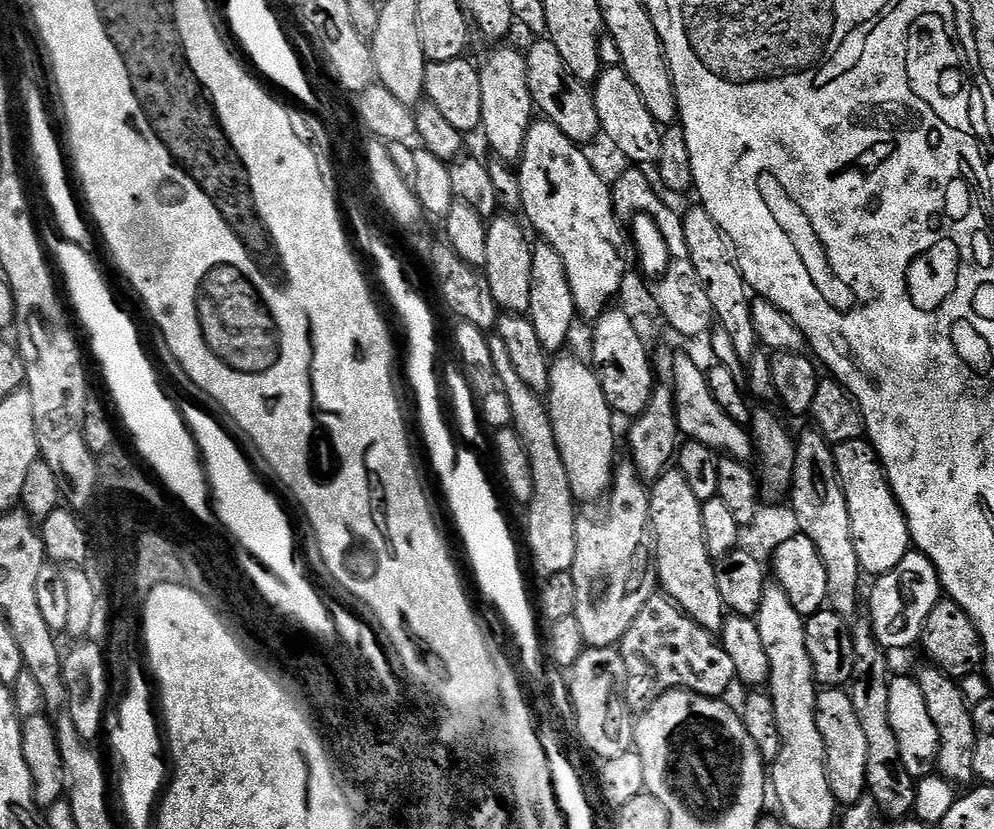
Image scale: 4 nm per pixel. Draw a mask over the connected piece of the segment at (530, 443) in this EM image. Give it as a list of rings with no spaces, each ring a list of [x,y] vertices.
[[[492,334],[488,336],[490,358],[494,358],[494,370],[502,382],[506,398],[510,398],[511,427],[516,429],[518,438],[522,438],[522,446],[526,446],[526,454],[530,458],[530,474],[534,478],[534,490],[528,508],[528,548],[532,554],[532,562],[540,571],[541,577],[571,572],[576,549],[576,517],[578,501],[570,490],[570,478],[566,475],[566,465],[562,462],[562,454],[558,450],[558,442],[554,438],[554,426],[548,413],[548,405],[541,393],[530,390],[521,376],[514,371],[514,366],[506,351],[506,342]]]

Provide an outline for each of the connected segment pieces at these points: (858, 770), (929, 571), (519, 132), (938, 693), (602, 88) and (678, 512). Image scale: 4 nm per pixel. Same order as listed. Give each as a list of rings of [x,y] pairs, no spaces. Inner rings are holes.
[[[824,688],[817,691],[816,721],[818,722],[818,734],[822,734],[824,743],[826,778],[830,782],[830,790],[834,794],[837,805],[847,806],[858,802],[866,795],[868,786],[866,778],[868,749],[851,695],[844,688]]]
[[[909,550],[906,558],[902,558],[902,562],[894,566],[894,570],[879,577],[873,584],[876,585],[873,586],[872,593],[866,596],[866,615],[872,621],[872,629],[880,645],[886,650],[915,645],[926,626],[926,618],[930,618],[930,610],[934,610],[934,606],[942,599],[942,581],[936,573],[936,564],[930,562],[930,558],[923,556],[919,550]]]
[[[496,46],[479,65],[482,84],[482,118],[480,128],[484,140],[493,148],[499,159],[519,161],[528,129],[534,123],[534,105],[528,85],[528,61],[523,51],[515,52],[508,46]],[[533,112],[533,116],[532,116]]]
[[[927,666],[914,672],[914,679],[926,694],[926,710],[930,718],[934,718],[934,726],[938,726],[938,758],[936,759],[936,772],[953,786],[960,784],[971,785],[976,780],[974,774],[974,718],[972,708],[966,702],[959,683],[953,677],[947,676],[944,671],[935,666]]]
[[[605,67],[595,82],[592,97],[594,106],[598,110],[601,133],[610,138],[633,165],[655,165],[659,158],[662,128],[650,114],[650,110],[646,110],[642,102],[642,94],[638,94],[634,82],[630,82],[623,68]]]
[[[679,470],[662,473],[654,481],[648,497],[652,515],[656,579],[663,595],[673,600],[698,626],[707,632],[719,633],[724,626],[726,609],[722,594],[718,594],[716,566],[707,552],[703,536],[703,503],[694,496],[686,478]]]

